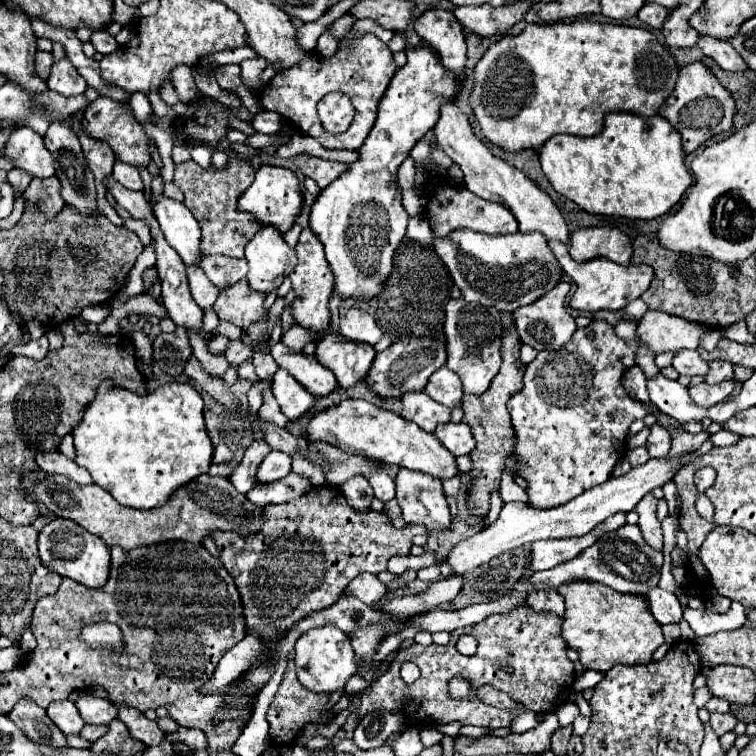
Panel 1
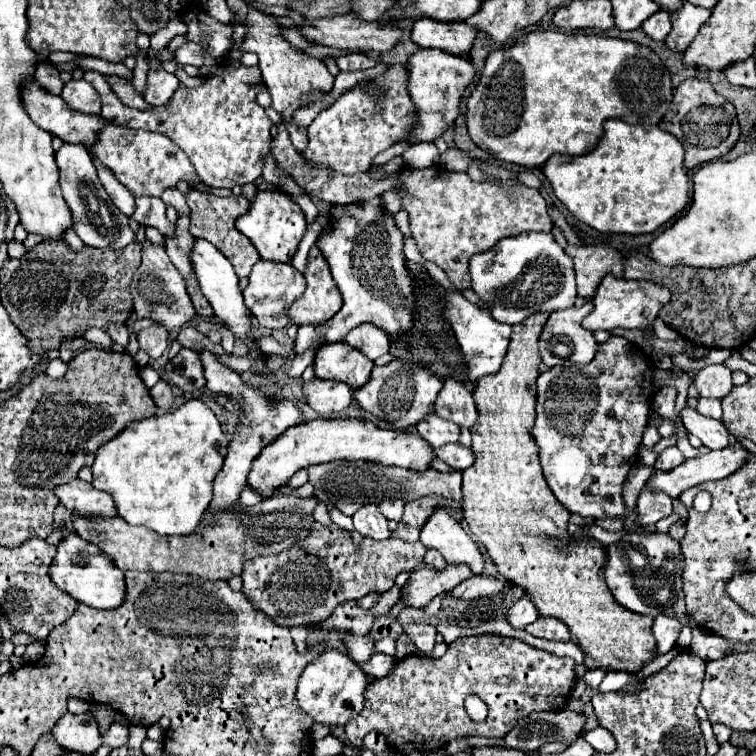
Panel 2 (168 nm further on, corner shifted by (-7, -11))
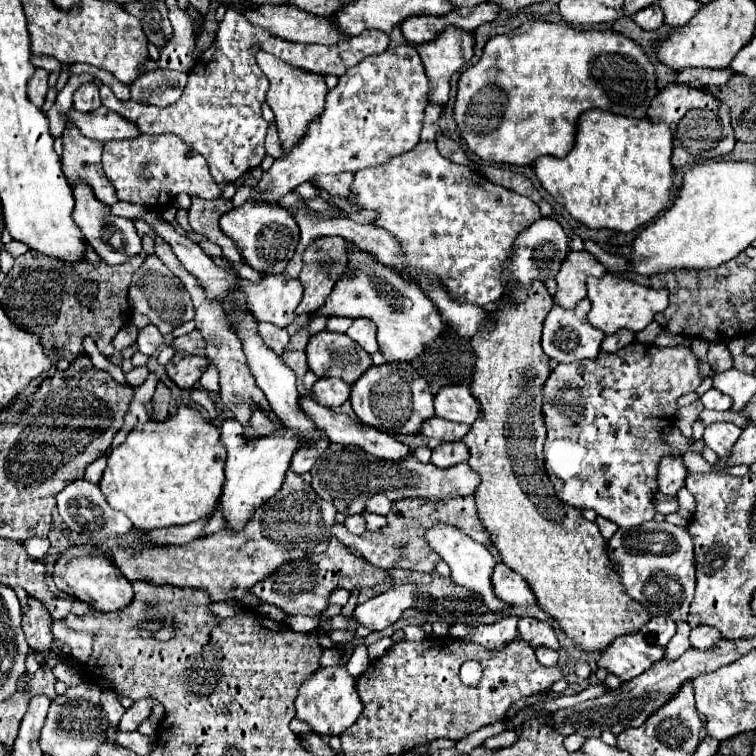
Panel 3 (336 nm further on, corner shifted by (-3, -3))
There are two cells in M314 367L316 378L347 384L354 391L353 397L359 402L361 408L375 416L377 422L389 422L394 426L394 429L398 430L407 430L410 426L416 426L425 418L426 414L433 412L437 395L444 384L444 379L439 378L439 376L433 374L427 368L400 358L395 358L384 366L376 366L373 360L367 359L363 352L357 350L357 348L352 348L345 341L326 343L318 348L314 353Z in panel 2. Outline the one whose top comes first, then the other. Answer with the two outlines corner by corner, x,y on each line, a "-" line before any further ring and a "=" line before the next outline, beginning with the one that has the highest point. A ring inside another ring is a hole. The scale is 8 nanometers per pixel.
347,342
323,344
314,353
314,375
323,380
343,382
358,390
371,379
375,362
=
395,358
384,366
374,366
369,382
354,390
353,397
361,408
376,417
377,422
386,421
391,423
394,429
407,430
421,422
426,414
434,411
437,395
443,384
444,379
427,368

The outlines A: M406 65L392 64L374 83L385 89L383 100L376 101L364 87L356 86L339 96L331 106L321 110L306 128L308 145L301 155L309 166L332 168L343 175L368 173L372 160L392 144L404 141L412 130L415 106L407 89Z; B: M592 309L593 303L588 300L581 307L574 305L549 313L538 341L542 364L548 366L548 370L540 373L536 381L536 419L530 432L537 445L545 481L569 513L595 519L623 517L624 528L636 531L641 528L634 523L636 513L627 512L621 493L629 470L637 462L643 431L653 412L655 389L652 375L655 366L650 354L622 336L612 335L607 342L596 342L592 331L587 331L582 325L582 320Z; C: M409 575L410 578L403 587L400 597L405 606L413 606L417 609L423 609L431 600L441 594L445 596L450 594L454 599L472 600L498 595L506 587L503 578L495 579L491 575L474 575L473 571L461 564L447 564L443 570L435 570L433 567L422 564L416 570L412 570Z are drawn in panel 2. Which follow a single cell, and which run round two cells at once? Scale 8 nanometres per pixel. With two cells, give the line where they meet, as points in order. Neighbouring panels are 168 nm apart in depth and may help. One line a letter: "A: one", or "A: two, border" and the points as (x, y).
A: one
B: two, border (598, 343), (593, 358), (587, 363), (575, 363), (570, 366), (556, 364), (548, 367)
C: two, border (474, 575), (458, 583), (448, 593)

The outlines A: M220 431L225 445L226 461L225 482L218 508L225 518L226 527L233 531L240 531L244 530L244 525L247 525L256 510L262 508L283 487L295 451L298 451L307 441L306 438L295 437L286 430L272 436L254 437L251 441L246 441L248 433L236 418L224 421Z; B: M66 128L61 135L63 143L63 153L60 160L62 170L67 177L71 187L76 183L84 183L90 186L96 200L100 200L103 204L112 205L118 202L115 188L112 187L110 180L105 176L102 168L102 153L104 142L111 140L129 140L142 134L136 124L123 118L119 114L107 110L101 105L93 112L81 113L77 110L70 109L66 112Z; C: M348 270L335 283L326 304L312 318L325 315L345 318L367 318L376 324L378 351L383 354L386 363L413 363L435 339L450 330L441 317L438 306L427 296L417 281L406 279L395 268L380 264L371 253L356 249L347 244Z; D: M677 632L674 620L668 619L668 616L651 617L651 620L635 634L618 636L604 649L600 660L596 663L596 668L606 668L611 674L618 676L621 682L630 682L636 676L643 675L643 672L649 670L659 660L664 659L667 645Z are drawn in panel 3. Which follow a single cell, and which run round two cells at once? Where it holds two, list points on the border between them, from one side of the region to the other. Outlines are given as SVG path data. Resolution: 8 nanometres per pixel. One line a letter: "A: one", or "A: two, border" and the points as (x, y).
A: one
B: two, border (67, 126), (75, 126), (85, 136), (103, 143)
C: one
D: one

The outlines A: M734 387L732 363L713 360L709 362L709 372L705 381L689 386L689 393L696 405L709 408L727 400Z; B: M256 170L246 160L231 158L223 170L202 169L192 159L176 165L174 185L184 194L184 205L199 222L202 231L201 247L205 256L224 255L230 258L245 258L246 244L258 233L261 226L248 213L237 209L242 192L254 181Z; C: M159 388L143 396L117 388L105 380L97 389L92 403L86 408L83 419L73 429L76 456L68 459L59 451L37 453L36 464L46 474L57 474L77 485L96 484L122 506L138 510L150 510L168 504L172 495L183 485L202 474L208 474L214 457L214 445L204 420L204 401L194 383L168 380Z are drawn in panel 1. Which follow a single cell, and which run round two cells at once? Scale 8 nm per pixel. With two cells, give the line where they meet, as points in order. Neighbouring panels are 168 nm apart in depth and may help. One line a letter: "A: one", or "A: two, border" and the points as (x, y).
A: two, border (705, 379), (710, 384), (719, 383), (722, 380), (733, 380)
B: one
C: two, border (73, 461), (87, 471), (93, 483)

